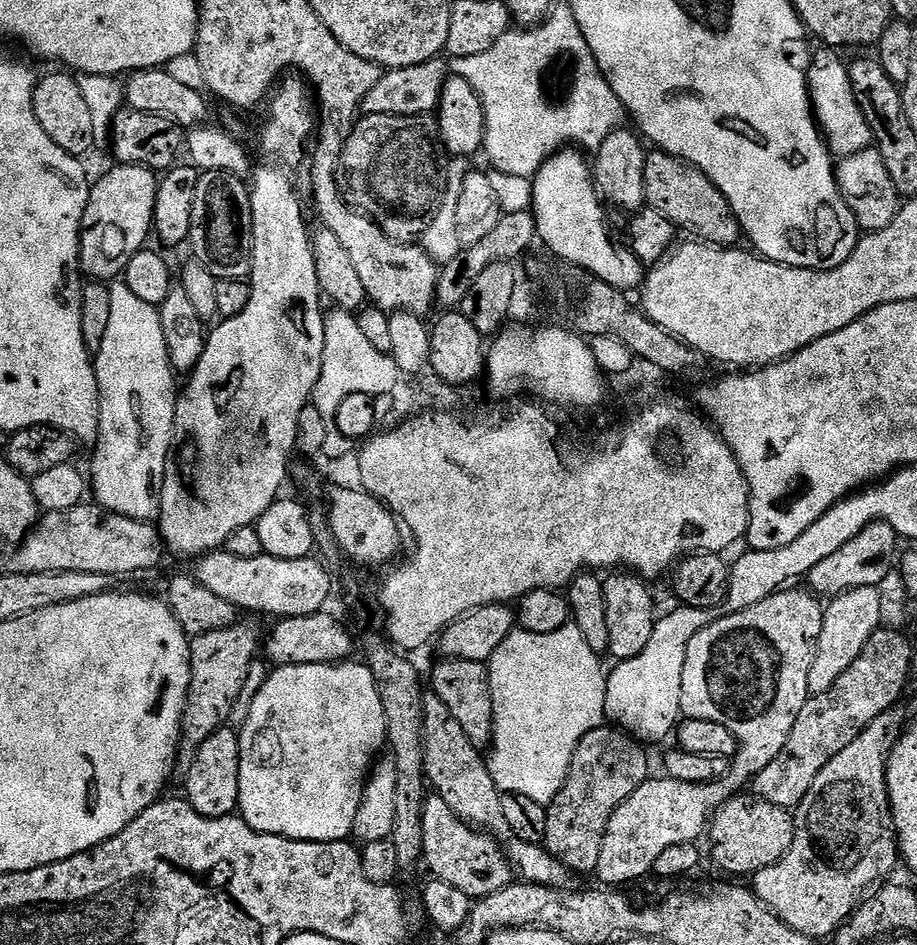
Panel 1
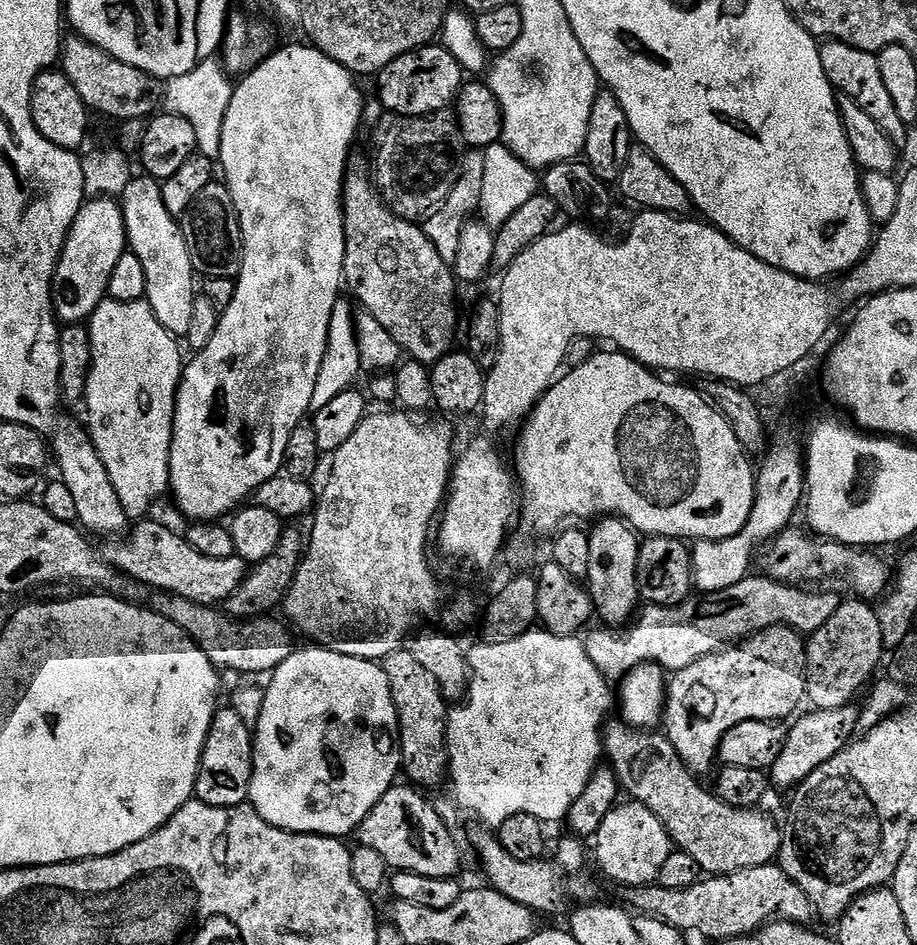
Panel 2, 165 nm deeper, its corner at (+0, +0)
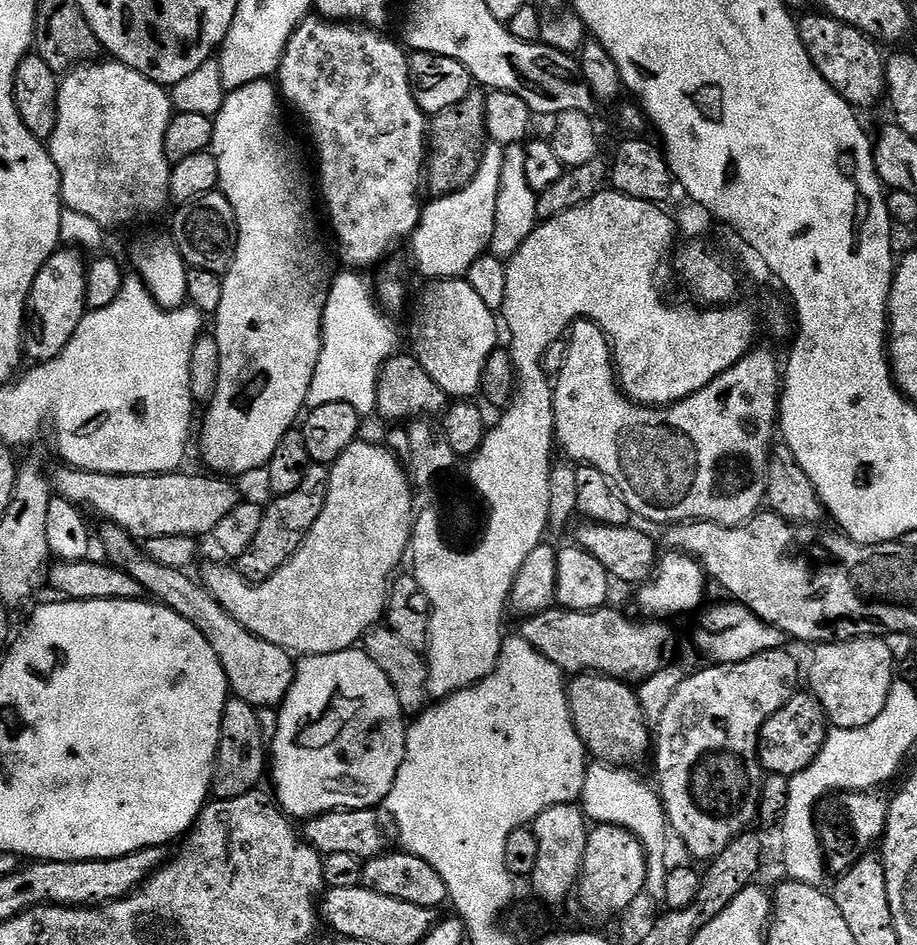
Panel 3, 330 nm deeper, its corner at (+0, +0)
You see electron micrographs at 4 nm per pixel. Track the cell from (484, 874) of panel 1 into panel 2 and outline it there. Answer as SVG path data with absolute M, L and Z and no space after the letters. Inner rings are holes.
M412 786L400 787L391 788L382 802L378 802L378 806L366 814L358 829L359 843L382 854L389 869L396 872L422 874L426 878L455 877L460 868L460 848L451 830L444 825L435 806L423 796L423 791Z

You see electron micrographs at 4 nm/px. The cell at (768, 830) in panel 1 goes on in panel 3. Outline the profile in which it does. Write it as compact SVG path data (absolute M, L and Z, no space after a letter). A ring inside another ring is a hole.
M594 672L573 675L567 685L568 709L576 732L582 738L589 757L601 764L640 766L636 764L642 763L647 756L649 759L654 744L650 720L640 706L639 695L628 688L631 687L625 681Z

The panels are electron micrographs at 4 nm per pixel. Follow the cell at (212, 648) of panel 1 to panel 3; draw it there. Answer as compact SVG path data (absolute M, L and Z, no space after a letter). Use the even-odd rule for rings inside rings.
M324 466L309 467L306 478L302 478L302 486L298 486L298 490L294 490L285 496L275 497L271 501L273 504L264 508L262 526L258 526L258 534L254 534L254 542L250 542L250 546L238 558L238 564L240 564L238 571L245 580L249 582L268 580L279 568L286 566L288 559L300 549L301 542L306 538L306 534L310 534L314 522L318 522L318 514L322 514L322 506L326 506L328 473L329 469Z

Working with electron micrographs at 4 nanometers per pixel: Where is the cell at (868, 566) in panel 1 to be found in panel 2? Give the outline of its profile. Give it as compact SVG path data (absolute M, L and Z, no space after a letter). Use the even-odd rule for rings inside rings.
M750 574L738 582L738 586L726 586L726 590L697 595L676 607L649 604L623 630L612 626L593 627L582 640L586 654L590 654L590 662L594 662L600 673L612 682L622 681L629 672L643 664L656 664L675 674L698 662L698 658L706 658L711 652L739 644L768 628L792 628L801 634L814 633L834 618L834 610L838 610L842 602L841 597L832 592L816 592L820 590L784 584L781 580L772 580L767 574L756 575Z

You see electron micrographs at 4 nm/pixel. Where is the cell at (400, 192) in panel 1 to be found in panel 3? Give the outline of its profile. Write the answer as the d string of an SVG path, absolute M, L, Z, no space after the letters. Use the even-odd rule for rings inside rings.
M474 90L466 94L458 106L450 106L431 117L426 153L426 188L433 192L433 197L449 196L462 190L471 182L474 174L478 174L486 143L484 98L483 91Z

